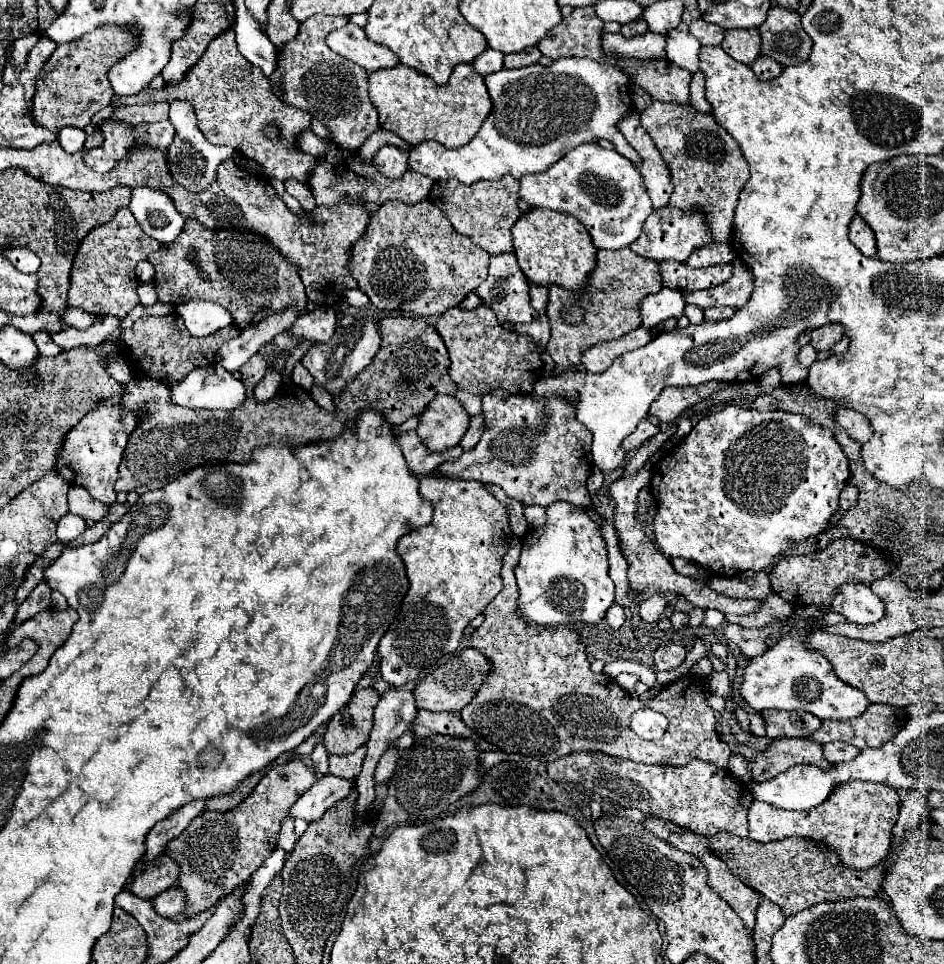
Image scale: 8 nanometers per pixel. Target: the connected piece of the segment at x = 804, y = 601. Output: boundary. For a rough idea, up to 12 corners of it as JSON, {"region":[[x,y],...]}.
{"region":[[847,538],[779,560],[773,592],[827,610],[843,584],[889,574],[887,558]]}

